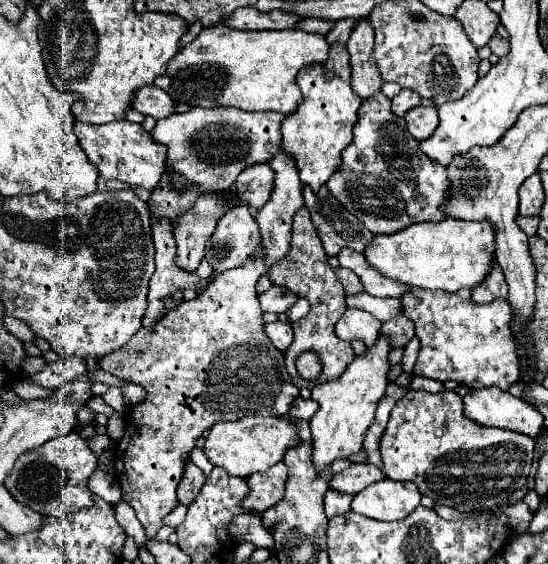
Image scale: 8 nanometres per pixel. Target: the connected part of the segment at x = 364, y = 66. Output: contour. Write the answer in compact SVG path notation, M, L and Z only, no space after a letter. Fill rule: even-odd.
M369 17L357 21L355 29L351 31L351 39L347 41L347 49L351 55L351 87L361 97L367 99L377 93L383 85L381 75L373 61L373 39L375 31L371 27Z

